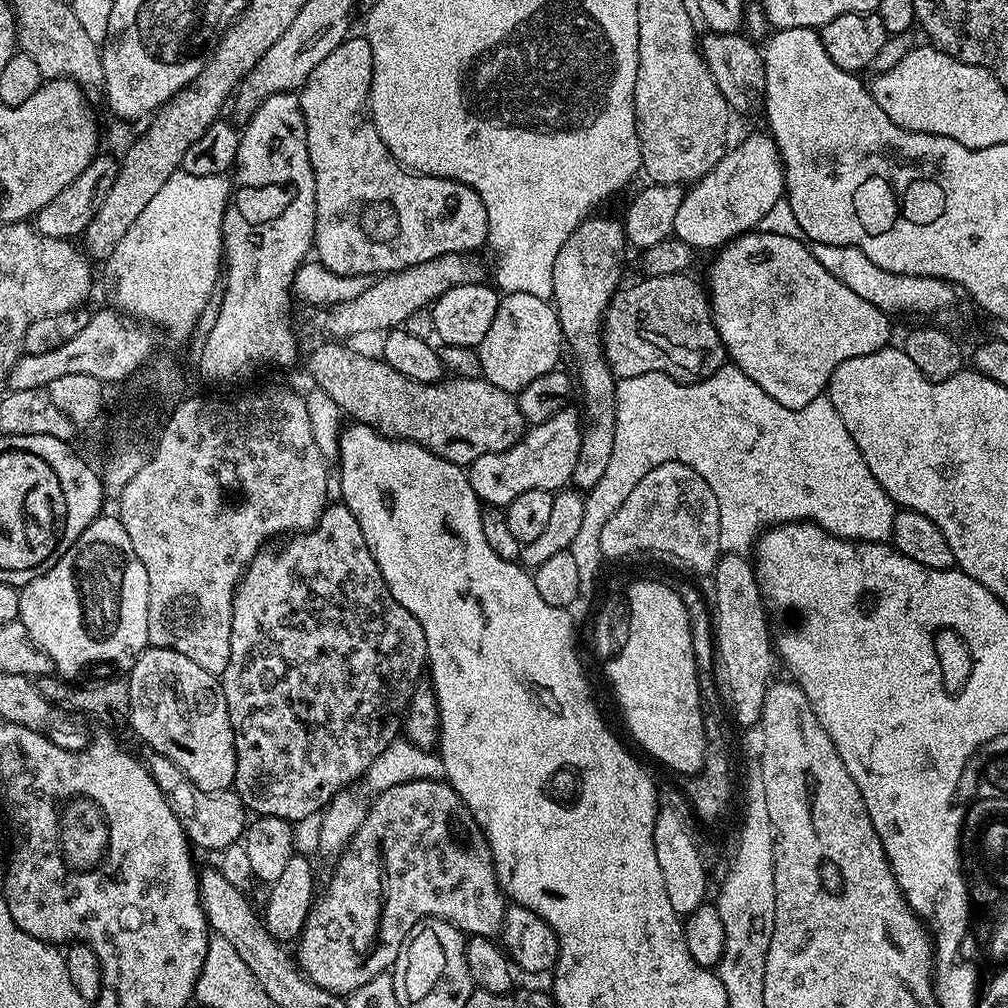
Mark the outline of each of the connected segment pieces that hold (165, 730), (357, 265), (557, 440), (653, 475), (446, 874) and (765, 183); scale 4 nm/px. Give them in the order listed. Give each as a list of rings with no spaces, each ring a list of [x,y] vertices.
[[[147,647],[143,652],[135,657],[136,660],[132,664],[132,669],[126,674],[126,681],[129,688],[129,704],[126,709],[126,716],[132,719],[132,728],[145,740],[151,751],[162,754],[166,758],[170,758],[170,762],[174,762],[178,767],[187,774],[190,782],[194,782],[202,790],[207,792],[222,792],[233,787],[236,778],[236,747],[234,746],[234,734],[230,726],[230,714],[226,706],[226,694],[224,693],[223,683],[212,673],[202,670],[202,666],[198,666],[198,662],[190,662],[190,658],[186,658],[186,654],[178,654],[169,648]]]
[[[349,35],[348,39],[341,42],[338,50],[326,54],[318,66],[310,74],[310,78],[299,89],[300,109],[306,122],[306,146],[310,154],[310,166],[314,170],[315,182],[315,206],[316,206],[316,238],[314,241],[314,256],[325,267],[342,276],[373,276],[387,274],[389,272],[401,272],[403,268],[418,266],[422,262],[430,262],[434,258],[442,258],[446,254],[463,252],[475,253],[475,248],[484,248],[488,243],[488,223],[486,222],[486,206],[482,206],[482,198],[470,186],[460,184],[456,180],[447,180],[437,176],[421,176],[408,171],[400,165],[390,154],[386,142],[378,134],[378,130],[368,115],[368,95],[370,94],[370,82],[374,74],[374,50],[370,50],[370,42],[367,35]]]
[[[561,410],[546,422],[531,425],[514,446],[501,452],[482,454],[482,458],[468,465],[468,481],[476,497],[485,505],[503,509],[514,502],[518,494],[526,494],[526,490],[555,493],[563,489],[571,481],[574,462],[578,462],[582,427],[581,413],[568,411]]]
[[[666,462],[662,466],[654,466],[654,470],[650,470],[650,474],[646,474],[646,478],[642,478],[642,482],[630,490],[630,498],[626,498],[626,502],[614,510],[610,522],[606,522],[602,530],[602,554],[605,561],[612,562],[645,552],[672,568],[707,577],[715,572],[716,563],[722,555],[718,542],[719,529],[718,498],[714,498],[714,490],[706,486],[706,478],[702,478],[702,474],[694,474],[694,470],[690,470],[690,466],[682,466],[682,462]]]
[[[447,779],[436,780],[414,780],[406,782],[404,785],[392,786],[390,789],[379,793],[375,797],[376,801],[367,805],[365,820],[357,828],[357,832],[350,838],[343,852],[335,861],[336,869],[332,872],[332,877],[328,880],[328,885],[324,888],[324,893],[315,897],[311,910],[304,923],[304,930],[298,937],[294,959],[299,969],[312,980],[317,986],[333,992],[340,997],[347,997],[349,992],[358,990],[358,986],[366,986],[370,978],[378,974],[388,972],[398,958],[398,950],[410,934],[410,926],[414,926],[422,918],[427,916],[437,916],[440,920],[448,920],[456,925],[465,934],[475,934],[478,936],[499,937],[500,927],[504,925],[504,910],[506,907],[506,897],[500,891],[500,883],[496,877],[496,867],[492,861],[492,851],[488,845],[488,839],[484,837],[484,832],[480,829],[480,823],[474,818],[474,814],[462,802],[462,798],[456,793]]]
[[[761,132],[746,137],[737,148],[729,147],[718,166],[685,191],[674,218],[675,239],[686,242],[694,250],[719,250],[736,237],[753,231],[766,218],[770,206],[781,200],[785,195],[784,164],[771,135]]]

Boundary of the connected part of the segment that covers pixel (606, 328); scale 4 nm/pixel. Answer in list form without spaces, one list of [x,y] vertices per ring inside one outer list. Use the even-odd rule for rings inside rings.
[[[682,272],[666,274],[665,276],[644,276],[640,278],[637,284],[632,284],[629,288],[627,288],[627,286],[621,287],[616,295],[613,296],[611,302],[608,303],[608,308],[604,311],[604,318],[602,321],[604,358],[612,368],[612,373],[619,379],[625,380],[626,378],[634,378],[638,374],[650,374],[651,372],[664,372],[667,376],[675,376],[677,378],[683,377],[685,375],[683,372],[689,372],[689,374],[692,375],[689,377],[703,378],[714,375],[719,368],[724,367],[726,363],[724,343],[712,321],[712,310],[705,285],[701,283],[701,281],[699,284],[698,281],[691,280],[690,277],[691,275]]]

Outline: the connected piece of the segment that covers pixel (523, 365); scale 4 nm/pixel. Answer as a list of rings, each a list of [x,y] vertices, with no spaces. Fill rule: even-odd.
[[[510,292],[501,295],[498,314],[494,314],[494,322],[490,322],[490,330],[486,330],[486,338],[482,338],[478,346],[483,379],[518,394],[530,386],[534,378],[557,371],[560,351],[563,353],[565,348],[556,309],[549,301],[534,298],[534,294]]]

